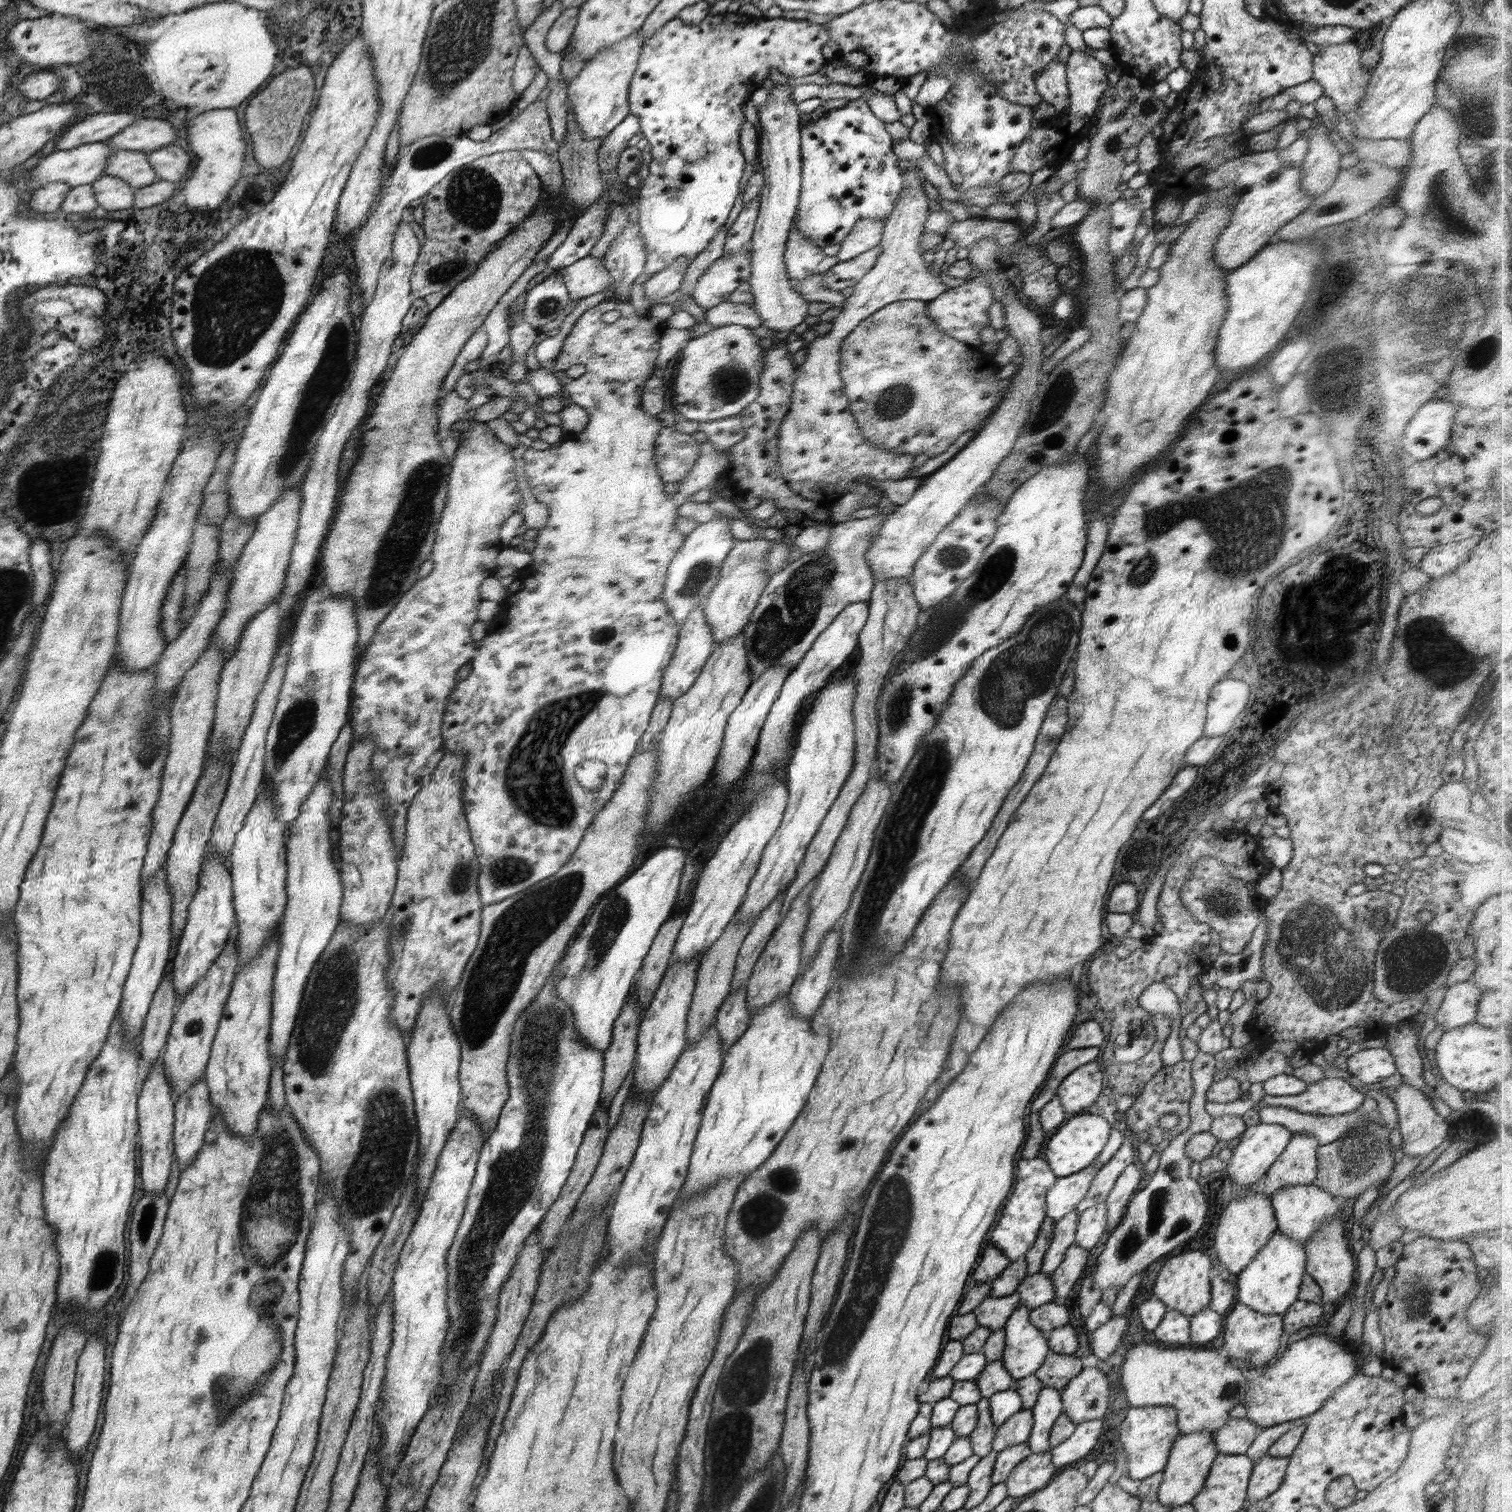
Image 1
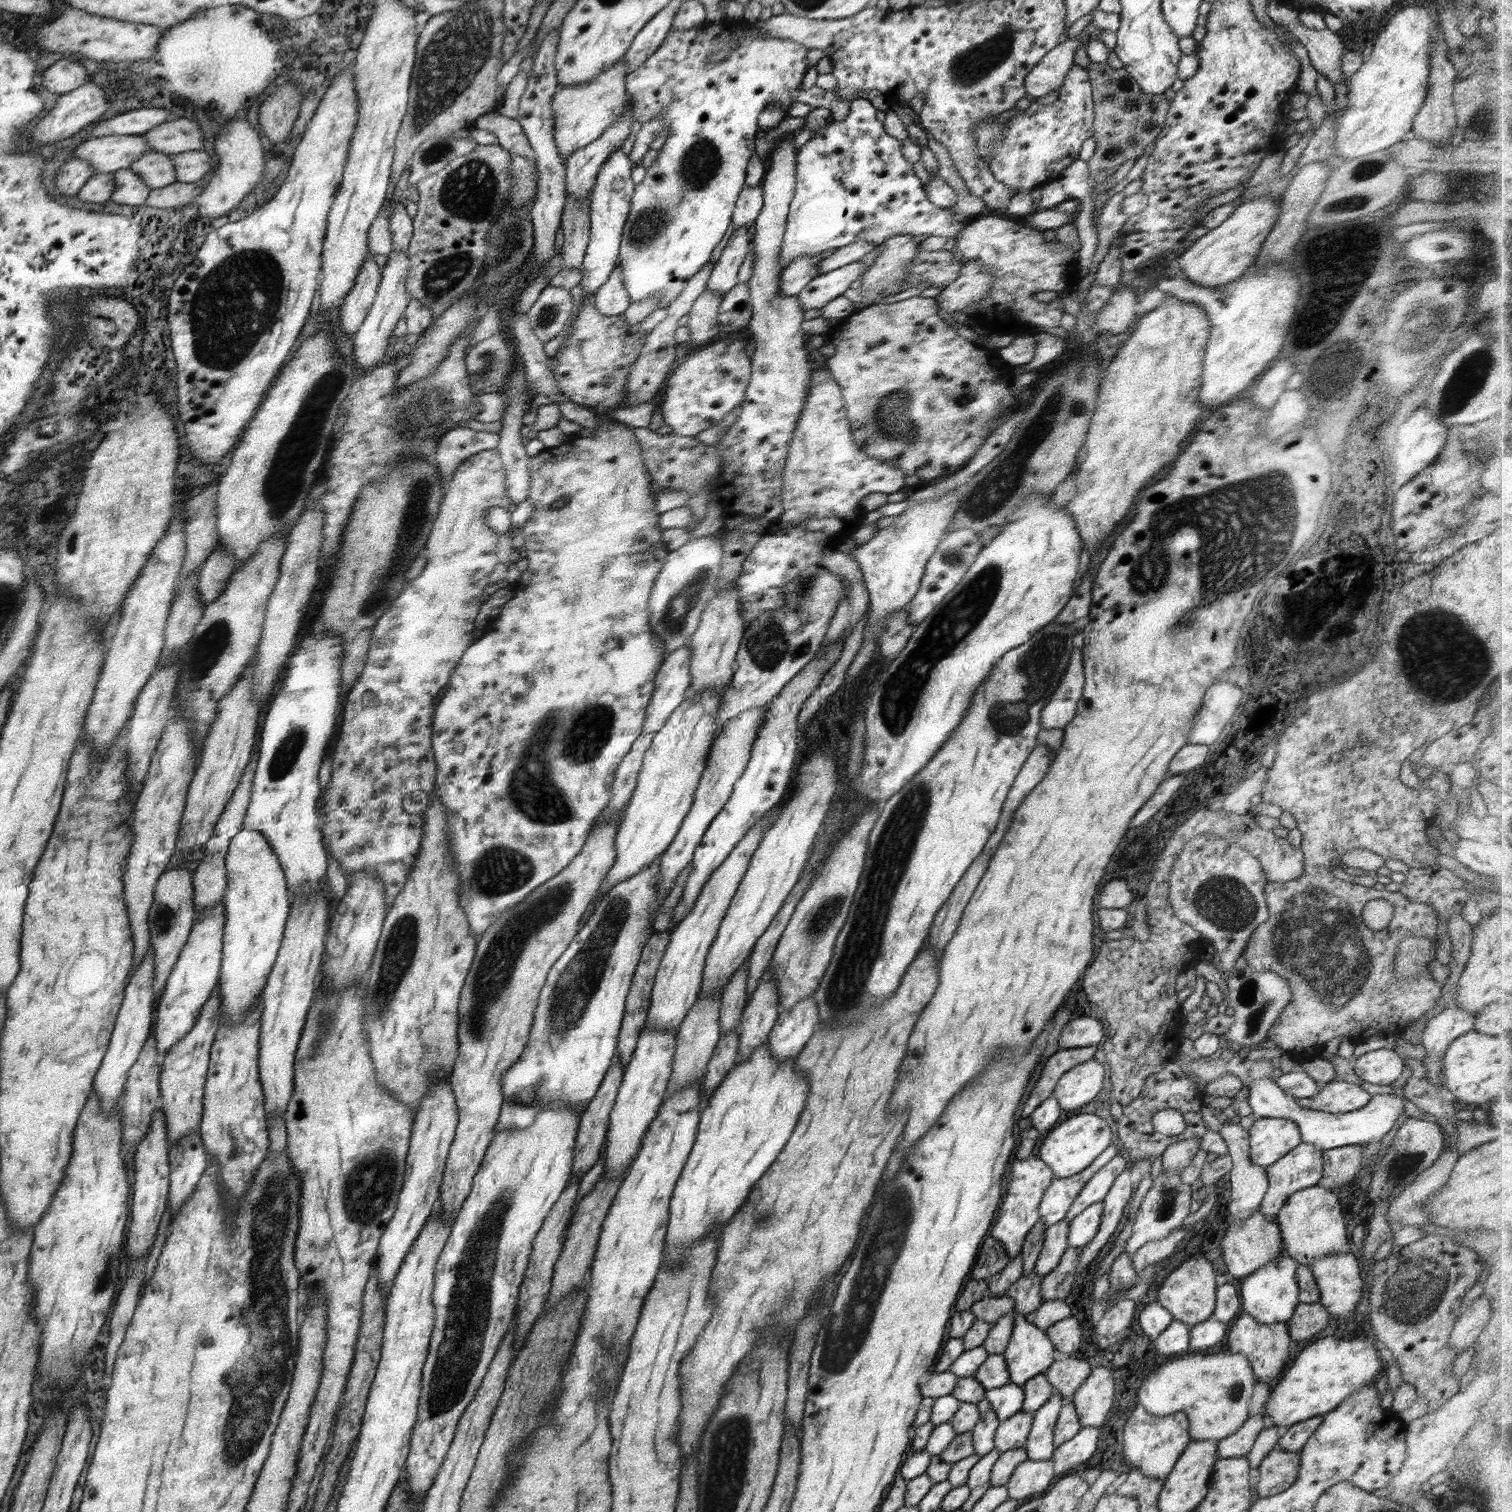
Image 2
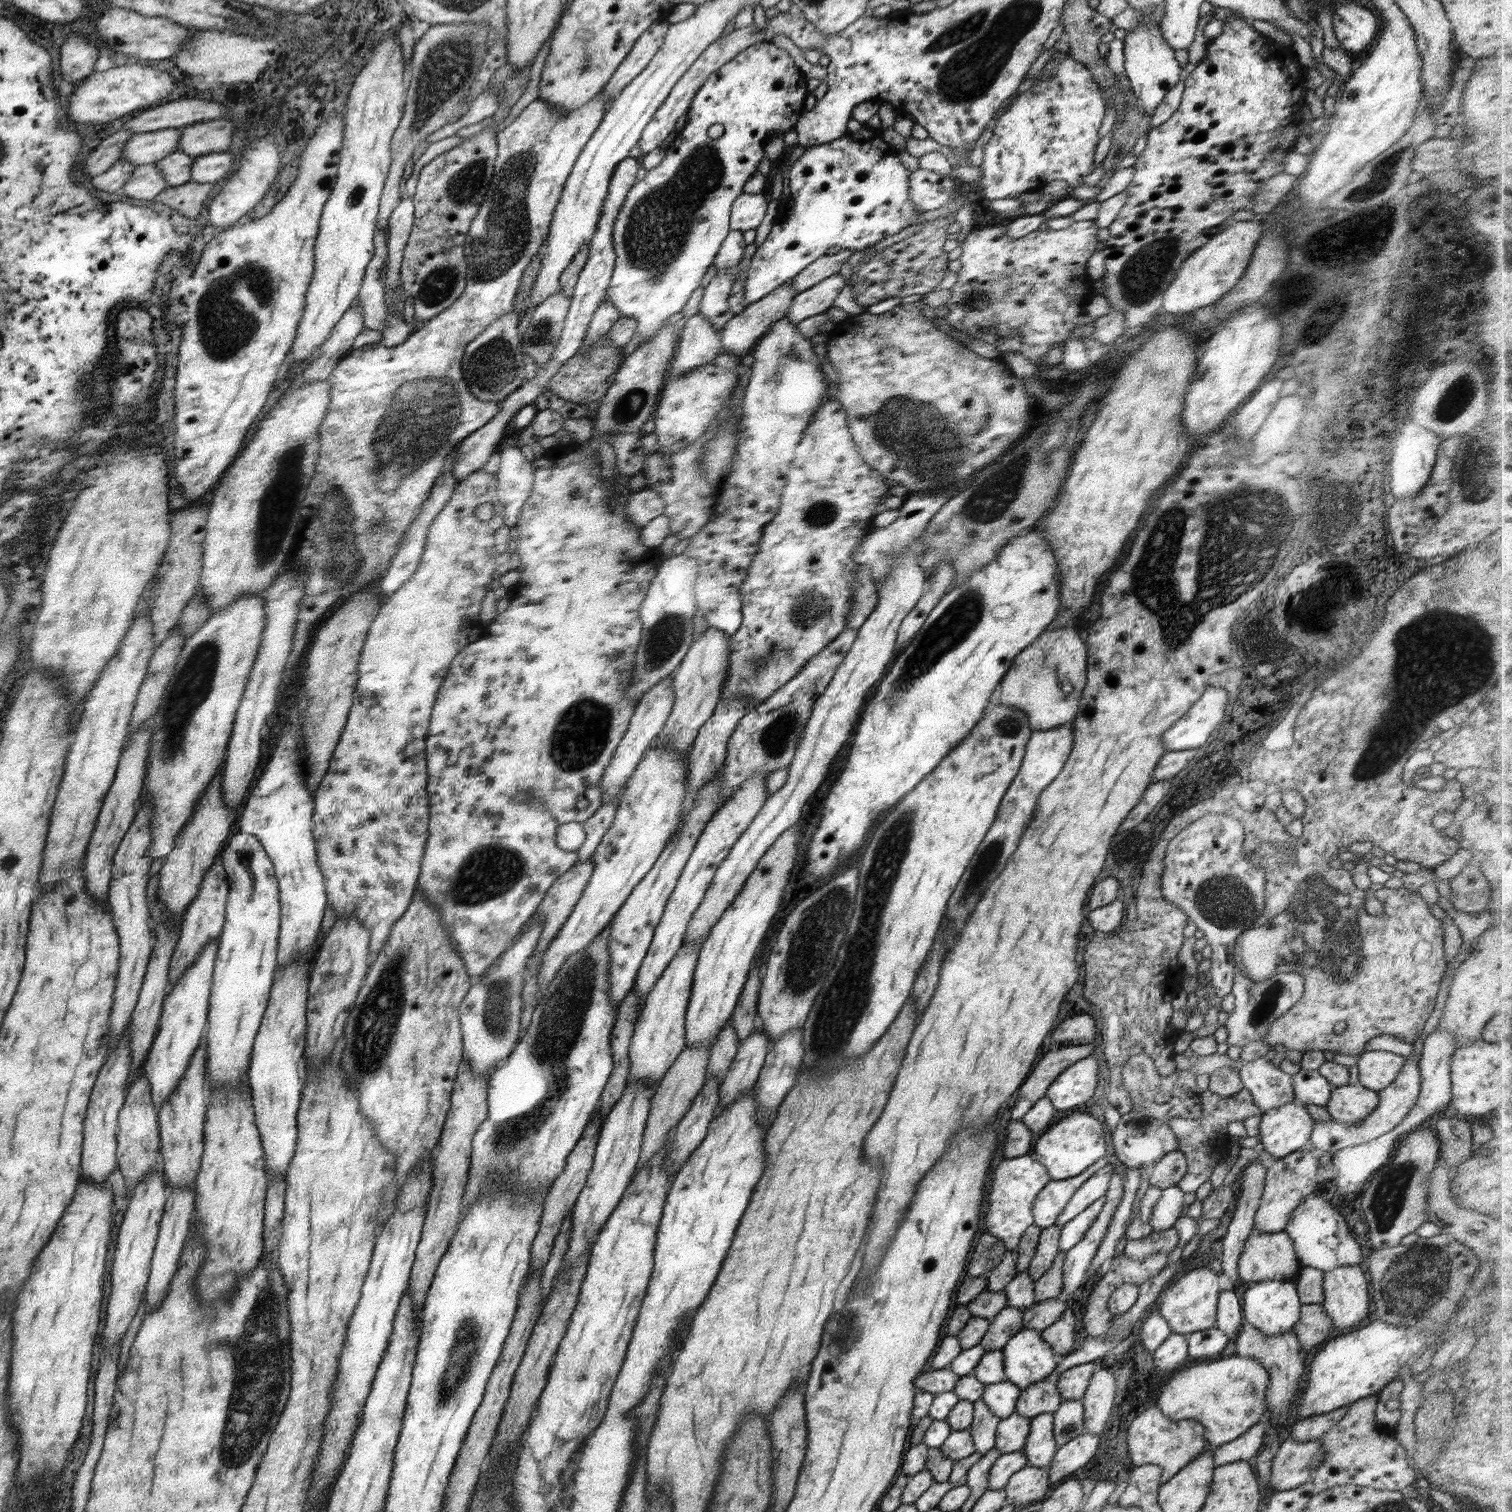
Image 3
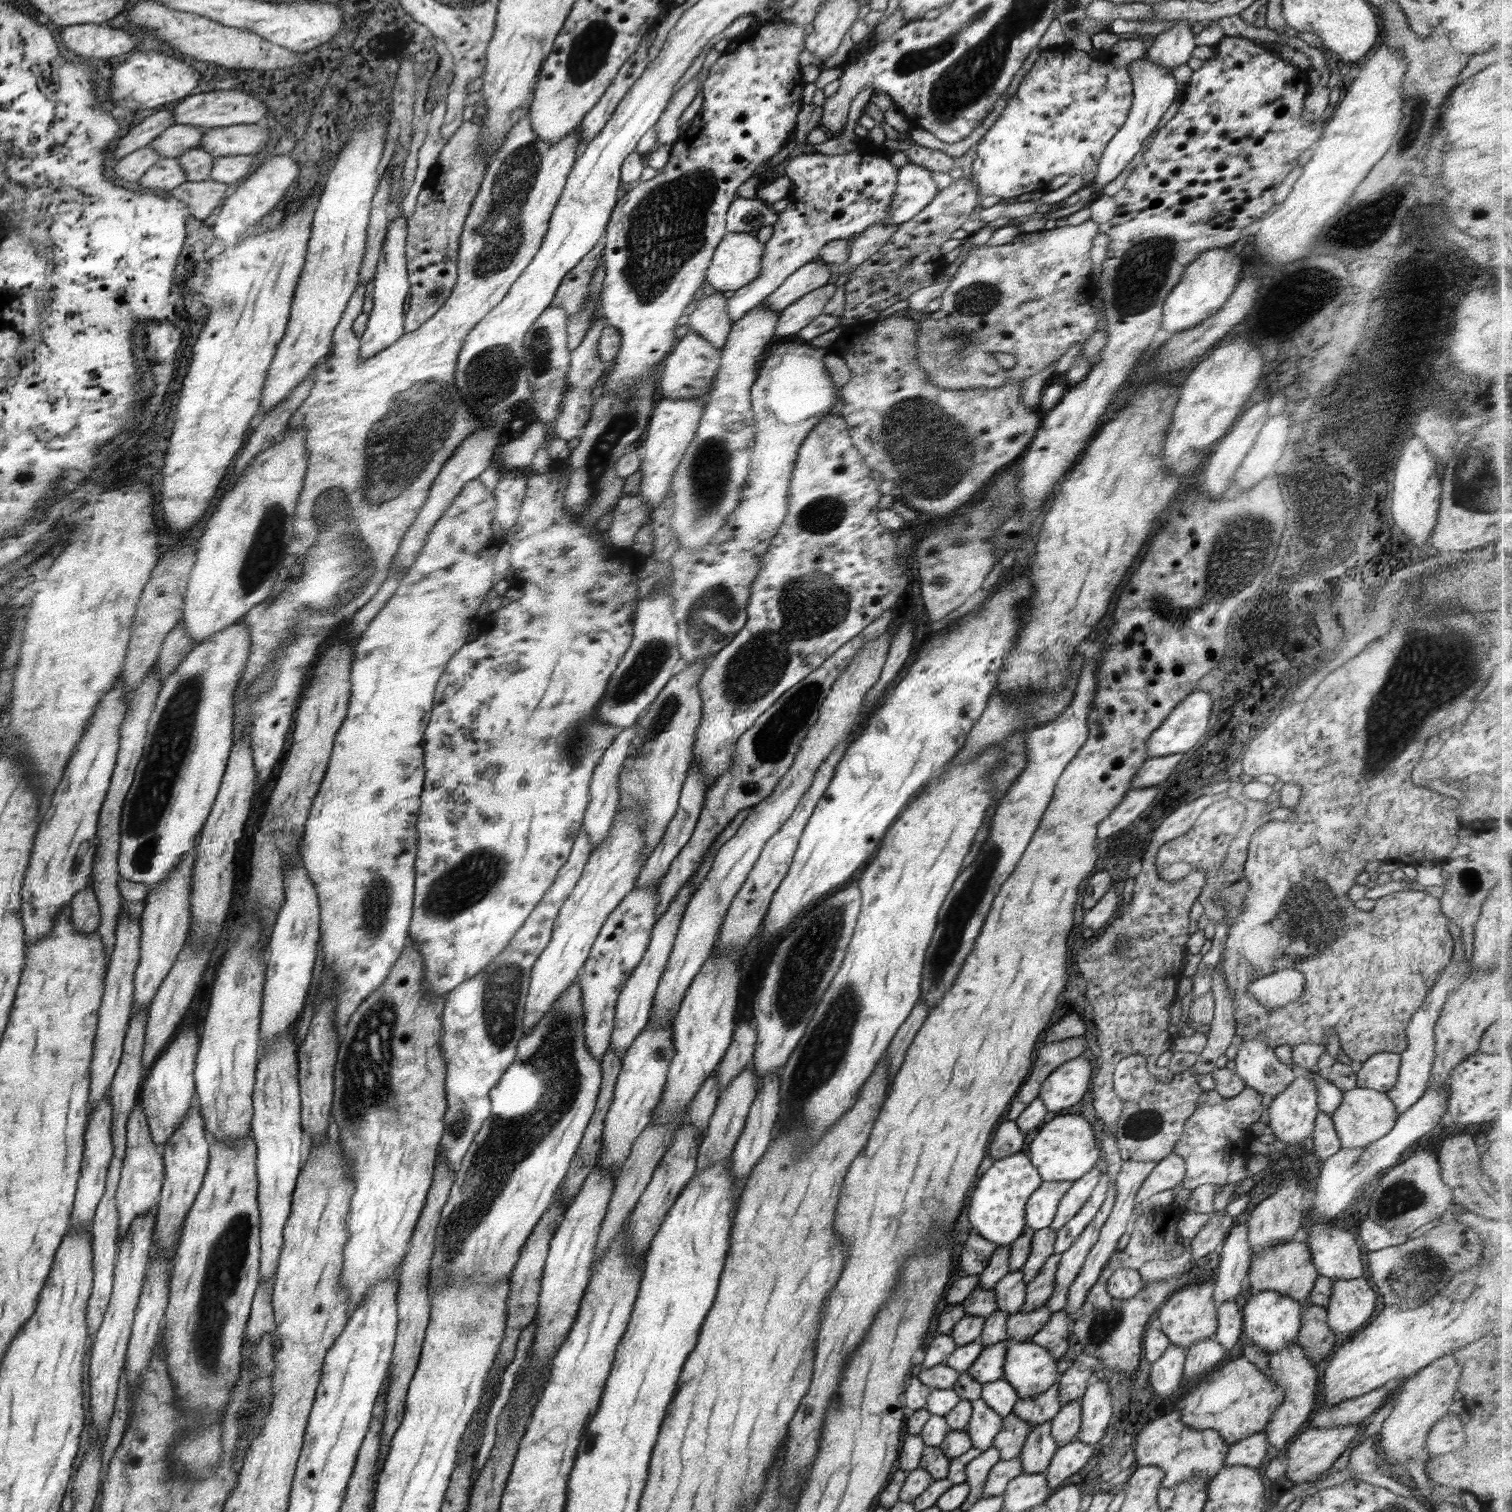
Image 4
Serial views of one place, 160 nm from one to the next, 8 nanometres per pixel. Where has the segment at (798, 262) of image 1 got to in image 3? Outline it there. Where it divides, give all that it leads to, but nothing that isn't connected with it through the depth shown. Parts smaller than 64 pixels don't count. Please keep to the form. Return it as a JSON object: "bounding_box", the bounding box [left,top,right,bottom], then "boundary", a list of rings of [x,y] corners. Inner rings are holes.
{"bounding_box":[719,281,797,361],"boundary":[[[788,281],[782,283],[776,290],[763,296],[760,300],[748,304],[742,314],[734,315],[728,324],[719,332],[724,352],[736,355],[740,361],[746,354],[751,354],[753,344],[756,344],[756,341],[761,336],[764,336],[766,330],[768,330],[774,322],[778,322],[778,320],[782,320],[782,317],[787,316],[787,312],[796,295],[797,292],[794,285],[791,281]]]}

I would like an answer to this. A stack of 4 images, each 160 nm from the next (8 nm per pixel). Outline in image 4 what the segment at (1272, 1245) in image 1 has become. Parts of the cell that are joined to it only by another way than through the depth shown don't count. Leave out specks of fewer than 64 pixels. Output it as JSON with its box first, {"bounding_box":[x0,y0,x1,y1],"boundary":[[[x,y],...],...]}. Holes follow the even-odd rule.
{"bounding_box":[1242,1291,1304,1352],"boundary":[[[1257,1291],[1247,1299],[1242,1308],[1243,1334],[1264,1352],[1279,1351],[1286,1345],[1294,1343],[1301,1327],[1301,1309],[1304,1306],[1296,1300],[1282,1296],[1276,1291]]]}

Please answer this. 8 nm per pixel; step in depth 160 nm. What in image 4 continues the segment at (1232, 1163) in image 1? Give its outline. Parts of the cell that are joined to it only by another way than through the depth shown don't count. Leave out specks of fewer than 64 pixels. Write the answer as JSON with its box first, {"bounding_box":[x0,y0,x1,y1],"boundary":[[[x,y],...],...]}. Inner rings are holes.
{"bounding_box":[1267,1071,1319,1147],"boundary":[[[1300,1071],[1297,1079],[1286,1090],[1273,1098],[1272,1104],[1267,1108],[1267,1126],[1272,1129],[1278,1141],[1282,1141],[1287,1147],[1296,1145],[1313,1136],[1315,1118],[1319,1113],[1317,1105],[1317,1088],[1313,1080],[1309,1078],[1316,1071]]]}

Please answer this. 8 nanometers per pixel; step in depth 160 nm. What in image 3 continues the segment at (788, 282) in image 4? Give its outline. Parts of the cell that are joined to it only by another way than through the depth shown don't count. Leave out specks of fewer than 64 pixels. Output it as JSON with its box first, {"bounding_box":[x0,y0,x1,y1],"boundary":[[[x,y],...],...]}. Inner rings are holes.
{"bounding_box":[791,249,852,294],"boundary":[[[841,249],[836,255],[825,255],[809,264],[791,281],[797,294],[812,288],[812,286],[822,282],[825,278],[838,273],[840,268],[848,262],[852,254],[852,250]]]}

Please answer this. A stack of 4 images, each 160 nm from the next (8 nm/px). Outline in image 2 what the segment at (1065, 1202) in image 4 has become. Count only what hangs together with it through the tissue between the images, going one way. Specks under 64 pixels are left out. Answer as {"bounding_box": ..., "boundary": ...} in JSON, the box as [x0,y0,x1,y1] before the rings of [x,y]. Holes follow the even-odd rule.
{"bounding_box":[1065,1155,1128,1222],"boundary":[[[1117,1155],[1101,1170],[1098,1170],[1098,1172],[1092,1176],[1092,1179],[1084,1186],[1084,1189],[1080,1191],[1076,1200],[1074,1200],[1065,1220],[1070,1222],[1078,1216],[1082,1210],[1099,1201],[1104,1201],[1104,1197],[1108,1194],[1108,1191],[1110,1191],[1112,1184],[1114,1184],[1114,1180],[1126,1170],[1127,1164],[1128,1162],[1126,1162],[1124,1156]]]}

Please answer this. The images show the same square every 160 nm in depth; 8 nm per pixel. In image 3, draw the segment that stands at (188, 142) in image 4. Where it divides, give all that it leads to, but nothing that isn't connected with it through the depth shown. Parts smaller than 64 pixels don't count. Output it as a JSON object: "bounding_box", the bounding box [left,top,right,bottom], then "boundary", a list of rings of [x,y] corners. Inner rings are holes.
{"bounding_box":[120,128,181,167],"boundary":[[[176,128],[133,134],[122,149],[120,161],[127,160],[136,167],[152,164],[176,152],[180,138],[181,131]]]}

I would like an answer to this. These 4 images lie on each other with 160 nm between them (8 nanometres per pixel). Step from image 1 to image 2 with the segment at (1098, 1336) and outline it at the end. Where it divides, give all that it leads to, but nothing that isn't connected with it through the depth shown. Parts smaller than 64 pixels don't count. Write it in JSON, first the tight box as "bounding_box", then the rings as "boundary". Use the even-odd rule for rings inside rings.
{"bounding_box":[1095,1299,1136,1342],"boundary":[[[1124,1299],[1108,1309],[1102,1319],[1095,1326],[1096,1334],[1108,1338],[1111,1342],[1120,1336],[1123,1330],[1134,1320],[1136,1314],[1136,1302],[1132,1299]]]}

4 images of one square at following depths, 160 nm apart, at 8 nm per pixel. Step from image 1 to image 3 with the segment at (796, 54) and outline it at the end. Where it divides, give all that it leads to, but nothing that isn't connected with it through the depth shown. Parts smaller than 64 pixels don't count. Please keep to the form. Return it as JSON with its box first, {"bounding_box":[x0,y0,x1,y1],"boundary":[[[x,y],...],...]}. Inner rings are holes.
{"bounding_box":[606,42,809,344],"boundary":[[[772,42],[749,46],[713,72],[695,92],[687,121],[665,149],[662,162],[650,169],[644,180],[634,184],[628,192],[612,227],[616,261],[606,299],[614,303],[622,317],[636,320],[636,333],[642,336],[640,344],[656,336],[664,328],[668,316],[684,308],[692,292],[700,286],[708,267],[714,265],[715,257],[731,231],[729,221],[733,203],[744,193],[744,185],[763,160],[764,143],[769,137],[793,130],[798,117],[805,111],[803,102],[809,93],[807,79],[786,49]],[[712,124],[724,126],[719,138],[708,136]]]}

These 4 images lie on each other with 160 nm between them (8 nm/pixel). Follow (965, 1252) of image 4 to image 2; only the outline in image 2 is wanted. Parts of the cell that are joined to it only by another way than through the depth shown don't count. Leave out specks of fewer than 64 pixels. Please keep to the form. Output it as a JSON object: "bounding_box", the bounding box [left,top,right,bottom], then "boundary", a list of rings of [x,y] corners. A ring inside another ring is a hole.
{"bounding_box":[970,1235,1011,1280],"boundary":[[[986,1235],[979,1248],[974,1268],[970,1272],[970,1278],[973,1280],[989,1280],[1010,1261],[1011,1258],[1007,1255],[1002,1243],[999,1243],[993,1236]]]}

